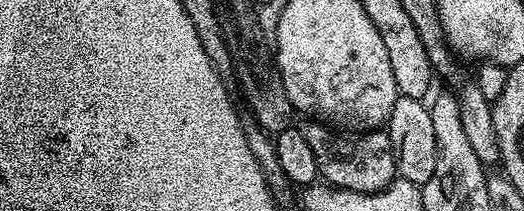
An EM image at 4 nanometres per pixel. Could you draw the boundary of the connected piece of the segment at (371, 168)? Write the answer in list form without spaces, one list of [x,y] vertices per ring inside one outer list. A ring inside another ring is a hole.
[[[313,118],[304,122],[306,124],[302,123],[299,129],[314,154],[320,179],[324,183],[352,192],[384,192],[387,185],[398,179],[395,150],[391,150],[388,131],[344,132],[330,130]]]

